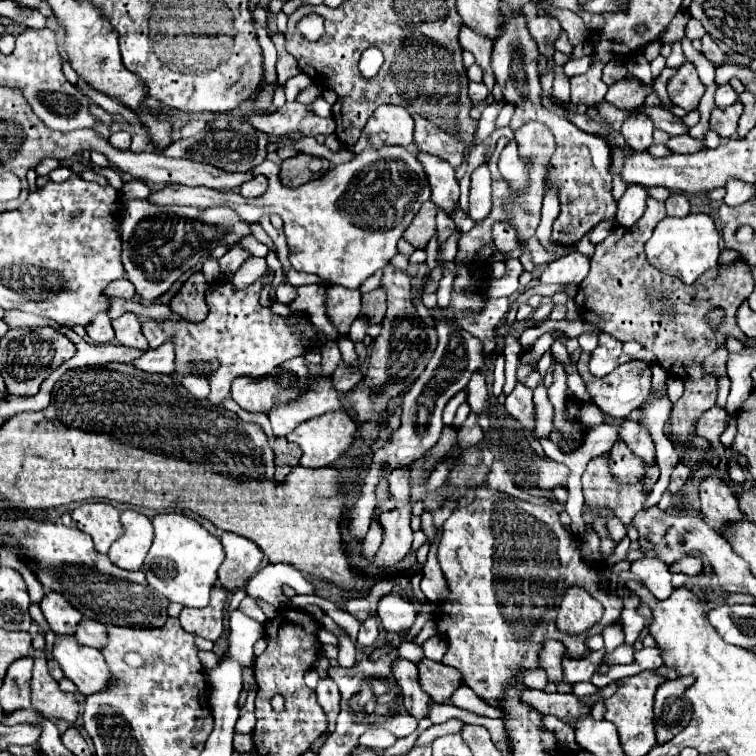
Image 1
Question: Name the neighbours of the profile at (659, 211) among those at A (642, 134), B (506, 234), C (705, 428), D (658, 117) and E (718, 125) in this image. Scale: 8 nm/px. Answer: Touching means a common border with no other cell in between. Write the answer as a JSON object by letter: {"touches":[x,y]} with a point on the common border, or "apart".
{"A":"apart","B":"apart","C":{"touches":[695,427]},"D":"apart","E":"apart"}

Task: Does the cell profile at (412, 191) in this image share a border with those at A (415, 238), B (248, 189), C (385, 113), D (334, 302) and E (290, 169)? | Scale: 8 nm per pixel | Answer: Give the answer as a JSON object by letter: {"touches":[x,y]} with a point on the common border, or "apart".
{"A":{"touches":[414,217]},"B":{"touches":[261,194]},"C":{"touches":[381,148]},"D":{"touches":[344,287]},"E":{"touches":[288,184]}}

